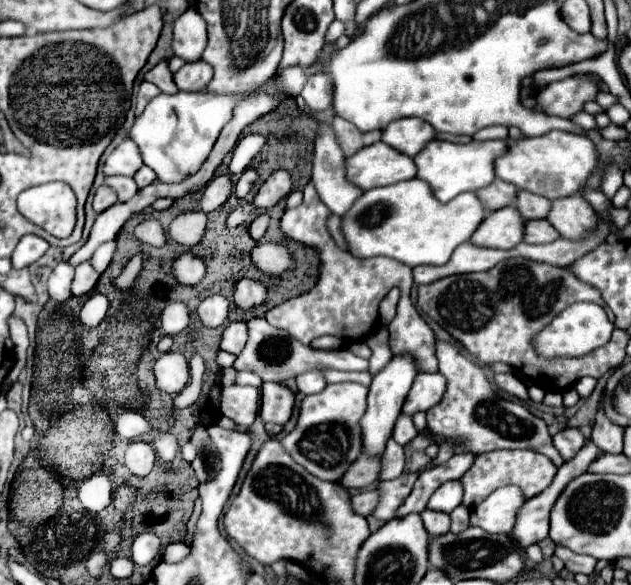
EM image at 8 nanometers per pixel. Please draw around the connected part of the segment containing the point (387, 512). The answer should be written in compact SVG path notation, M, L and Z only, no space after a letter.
M401 474L399 478L395 480L389 480L389 482L379 482L377 490L381 492L381 500L379 500L379 506L375 508L373 516L381 518L381 520L391 520L395 518L395 512L397 508L405 502L405 498L411 494L413 490L413 484L417 480L417 474Z

